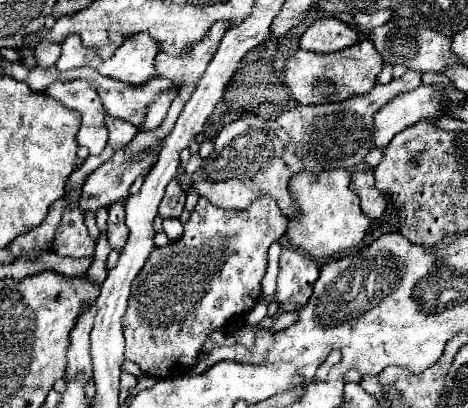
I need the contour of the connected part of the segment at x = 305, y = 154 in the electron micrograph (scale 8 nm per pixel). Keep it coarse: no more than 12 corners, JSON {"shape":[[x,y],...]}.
{"shape":[[409,69],[361,97],[277,117],[305,171],[351,169],[373,149],[373,115],[422,84]]}

